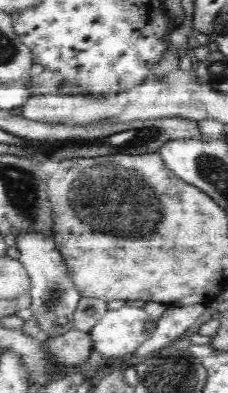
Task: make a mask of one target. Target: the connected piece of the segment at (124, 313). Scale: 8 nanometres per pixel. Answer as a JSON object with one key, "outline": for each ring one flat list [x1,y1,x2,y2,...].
{"outline":[[125,304,119,309,107,310,88,332,93,351,100,353,104,361,127,358,151,337,157,322,141,307]]}

